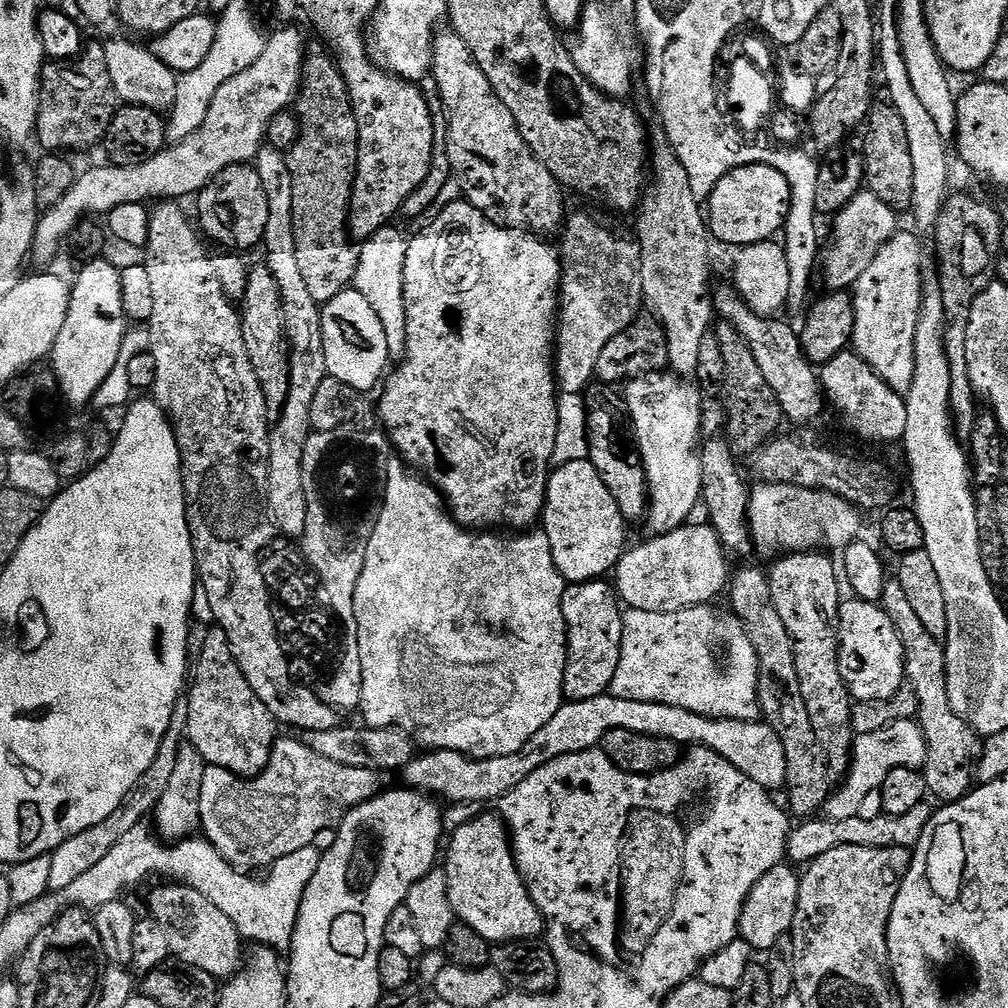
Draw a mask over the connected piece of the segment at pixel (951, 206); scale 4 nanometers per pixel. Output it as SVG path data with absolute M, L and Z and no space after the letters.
M960 192L949 195L945 200L942 210L938 214L938 222L934 229L936 236L936 261L934 267L936 275L940 277L940 289L942 290L942 306L946 306L946 358L950 362L950 402L952 403L953 421L964 423L964 426L971 425L975 420L978 411L978 397L970 382L970 370L966 366L966 326L970 322L970 310L989 284L993 283L996 274L996 262L1002 253L1000 250L1000 212L988 200L979 200L976 196L967 196Z

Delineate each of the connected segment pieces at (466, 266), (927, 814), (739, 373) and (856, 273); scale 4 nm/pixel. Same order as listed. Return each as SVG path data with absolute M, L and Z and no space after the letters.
M461 198L446 206L441 213L433 215L427 221L428 225L421 230L415 237L409 239L408 249L406 250L406 354L403 360L395 365L394 371L387 377L386 383L383 385L384 393L380 396L380 404L378 400L378 420L382 425L383 431L386 433L387 439L390 441L393 449L397 448L399 459L408 465L409 469L415 470L419 475L423 476L441 496L444 497L444 503L450 509L450 515L461 528L469 530L496 530L499 524L505 524L508 530L528 530L533 527L532 524L541 519L544 510L544 495L548 489L548 478L550 469L553 467L554 461L554 442L558 438L558 385L556 382L556 374L554 371L554 345L556 342L556 333L558 331L558 313L560 310L560 254L555 247L552 248L547 244L547 239L541 238L539 235L531 234L523 230L514 228L506 228L503 224L495 224L489 216L482 214L482 210L478 210L474 205L468 203L467 200Z
M922 803L914 806L907 814L902 815L886 815L882 813L878 818L873 820L864 820L859 816L854 818L846 818L840 820L830 820L827 818L813 818L809 821L803 821L798 824L798 828L791 834L788 844L786 843L787 859L798 866L804 866L812 863L827 850L836 849L838 845L858 845L858 846L874 846L875 848L914 848L921 840L922 832L929 824L929 820L933 814L933 807L929 803Z
M726 323L715 325L714 335L718 338L718 346L722 346L722 358L726 362L726 378L724 392L728 396L728 433L726 439L737 457L751 457L759 448L763 448L769 440L781 431L780 423L786 417L778 398L774 398L774 390L762 378L762 370L758 370L758 362L754 362L754 354L750 354L750 346Z
M861 190L854 199L836 213L832 228L832 245L828 248L828 261L824 264L824 280L831 291L843 292L851 289L862 278L866 266L878 258L882 246L890 242L898 231L898 214L882 198L870 191Z

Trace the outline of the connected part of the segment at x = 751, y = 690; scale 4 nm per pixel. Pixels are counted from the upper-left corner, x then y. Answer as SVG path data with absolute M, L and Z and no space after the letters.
M701 606L699 608L683 608L677 612L651 612L650 610L628 610L624 612L624 629L622 630L622 650L618 670L614 674L611 695L638 702L652 702L666 706L678 706L682 710L690 710L699 716L711 720L760 720L760 699L758 698L758 654L754 654L754 646L746 634L744 625L736 619L735 615L728 614L725 620L716 617L715 607Z

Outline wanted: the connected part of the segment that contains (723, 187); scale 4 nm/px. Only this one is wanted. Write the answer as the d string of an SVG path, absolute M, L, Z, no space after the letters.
M747 164L735 168L714 186L712 196L706 201L706 219L713 237L724 244L757 244L779 237L788 221L792 191L790 182L774 166Z

